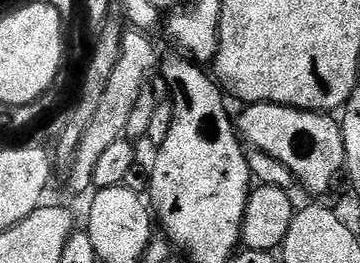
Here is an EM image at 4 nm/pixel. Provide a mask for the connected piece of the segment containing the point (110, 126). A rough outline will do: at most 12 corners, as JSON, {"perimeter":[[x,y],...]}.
{"perimeter":[[123,35],[105,96],[69,166],[83,193],[101,155],[124,140],[133,103],[161,56],[152,38]]}

